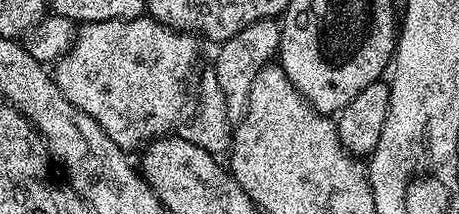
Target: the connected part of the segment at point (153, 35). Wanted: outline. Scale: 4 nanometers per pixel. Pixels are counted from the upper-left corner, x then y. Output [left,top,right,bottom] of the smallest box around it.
[53,17,200,153]

